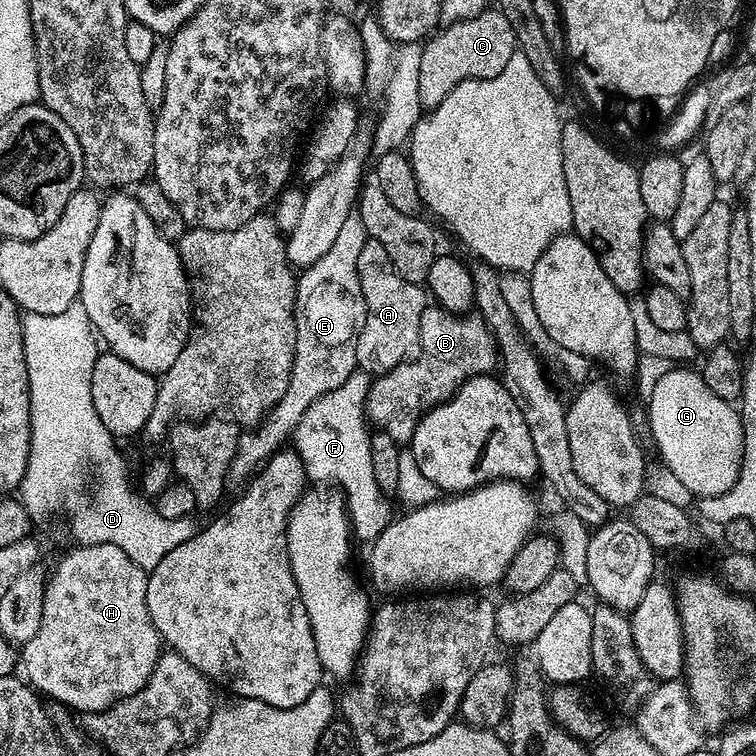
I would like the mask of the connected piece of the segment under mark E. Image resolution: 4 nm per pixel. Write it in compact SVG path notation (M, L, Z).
M359 212L346 214L330 250L299 273L296 282L296 341L290 384L268 415L251 430L241 431L238 450L230 462L232 480L238 481L249 469L254 472L291 437L302 414L322 394L337 388L357 369L358 334L366 318L366 302L358 282L358 254L369 239Z

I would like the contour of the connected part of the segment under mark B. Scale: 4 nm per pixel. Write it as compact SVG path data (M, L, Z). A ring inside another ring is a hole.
M439 306L425 307L420 319L418 355L394 366L389 372L379 373L369 383L368 397L364 403L367 419L373 429L390 434L390 438L394 438L401 446L407 445L424 413L428 412L435 404L441 404L442 401L448 400L472 376L491 373L497 364L496 339L492 337L490 330L485 326L484 320L479 314L460 315L448 312Z

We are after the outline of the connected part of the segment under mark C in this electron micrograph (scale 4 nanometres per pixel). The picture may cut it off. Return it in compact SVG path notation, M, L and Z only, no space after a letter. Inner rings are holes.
M489 10L474 18L441 27L422 47L422 66L418 66L421 105L425 109L436 108L438 102L454 90L454 86L467 80L485 80L502 74L502 70L506 70L506 62L510 62L516 51L518 45L514 30L498 10Z

